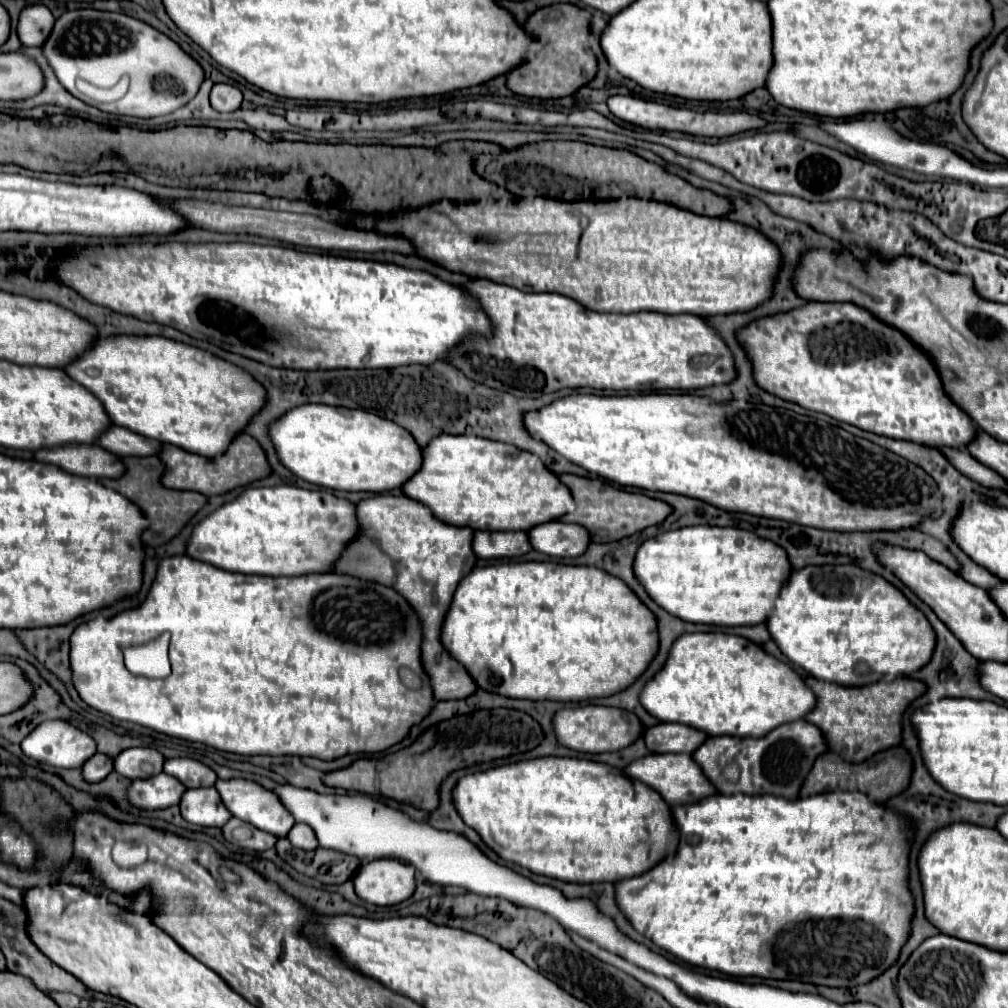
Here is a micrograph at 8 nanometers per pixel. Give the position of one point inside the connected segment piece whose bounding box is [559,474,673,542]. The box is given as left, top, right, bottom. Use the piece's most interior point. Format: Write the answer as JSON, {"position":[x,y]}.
{"position":[610,514]}

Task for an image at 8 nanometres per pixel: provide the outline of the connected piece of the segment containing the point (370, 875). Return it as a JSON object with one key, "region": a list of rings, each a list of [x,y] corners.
{"region":[[[387,858],[363,862],[353,876],[353,884],[359,898],[377,906],[393,906],[413,896],[415,868]]]}

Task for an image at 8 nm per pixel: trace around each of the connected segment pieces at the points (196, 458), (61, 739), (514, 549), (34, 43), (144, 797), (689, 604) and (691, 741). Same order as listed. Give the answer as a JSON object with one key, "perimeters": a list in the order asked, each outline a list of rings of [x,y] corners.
{"perimeters":[[[[239,434],[229,450],[221,456],[215,458],[205,458],[199,454],[185,452],[177,446],[165,446],[161,452],[161,460],[167,464],[167,474],[163,476],[163,486],[173,488],[173,490],[195,490],[205,496],[215,496],[215,494],[225,494],[231,492],[233,488],[251,484],[255,480],[267,478],[271,474],[271,466],[267,462],[265,450],[249,436],[249,434]]],[[[45,720],[21,742],[23,752],[59,768],[81,768],[95,752],[95,740],[65,720]]],[[[475,532],[473,552],[479,558],[517,558],[531,550],[527,532]]],[[[27,6],[21,12],[17,34],[23,46],[27,48],[41,48],[45,40],[49,38],[49,32],[53,30],[55,18],[45,6]]],[[[161,772],[147,780],[135,780],[129,788],[129,800],[145,810],[169,808],[181,802],[185,790],[187,788],[177,782],[177,778]]],[[[689,526],[643,542],[633,570],[649,596],[669,614],[715,626],[763,624],[791,576],[791,564],[781,546],[749,530],[717,526]]],[[[657,724],[645,732],[645,744],[651,752],[681,752],[693,754],[705,740],[707,732],[697,732],[697,728],[689,728],[683,724]]]]}

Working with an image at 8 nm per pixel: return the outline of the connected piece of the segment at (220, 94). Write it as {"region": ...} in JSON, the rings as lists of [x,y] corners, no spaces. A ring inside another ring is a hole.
{"region":[[[215,84],[211,90],[211,104],[217,112],[235,112],[243,102],[239,88],[231,84]]]}

